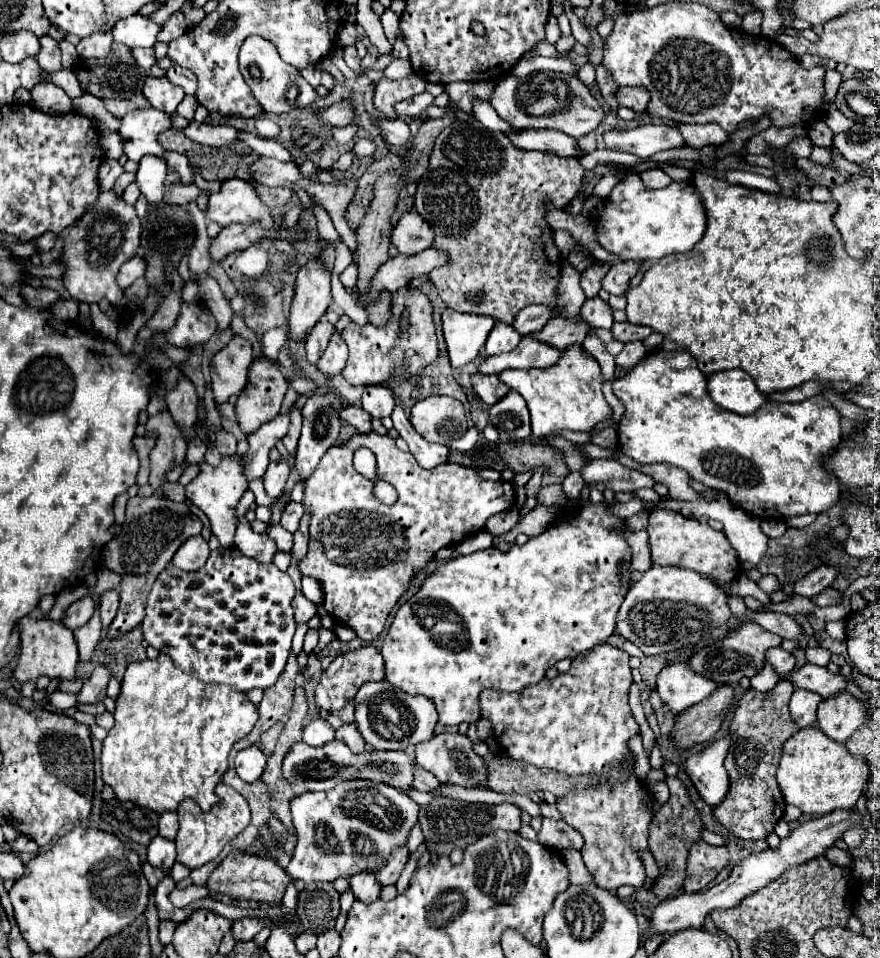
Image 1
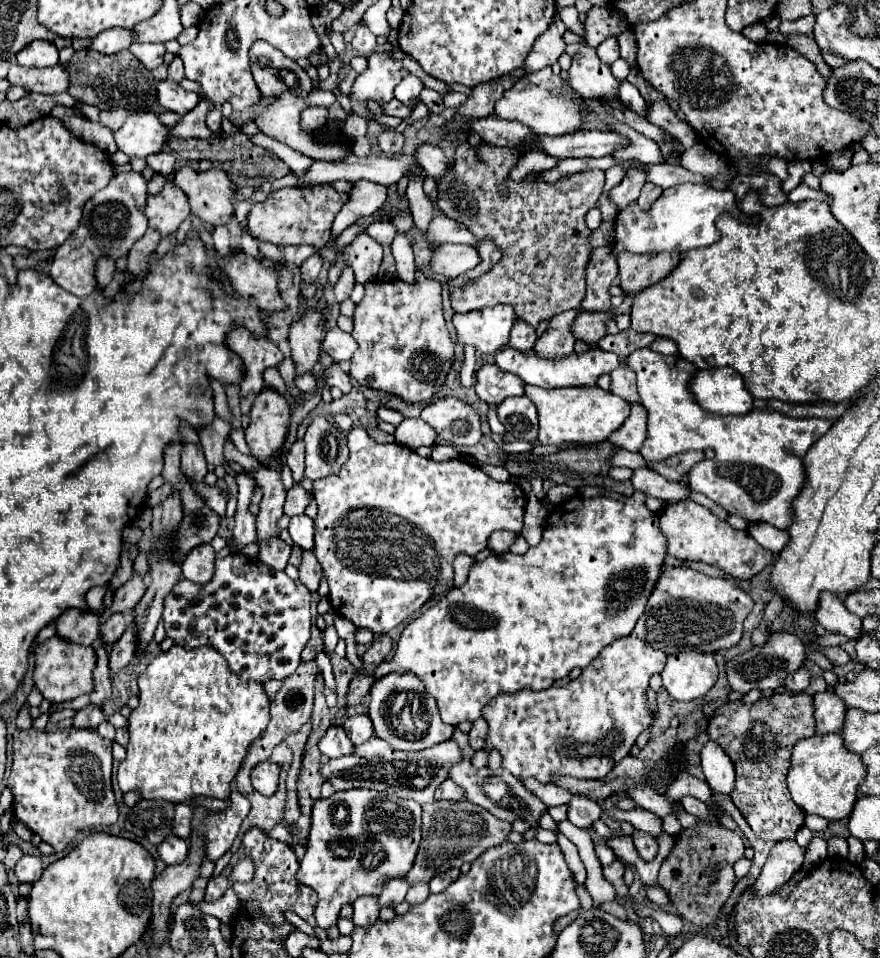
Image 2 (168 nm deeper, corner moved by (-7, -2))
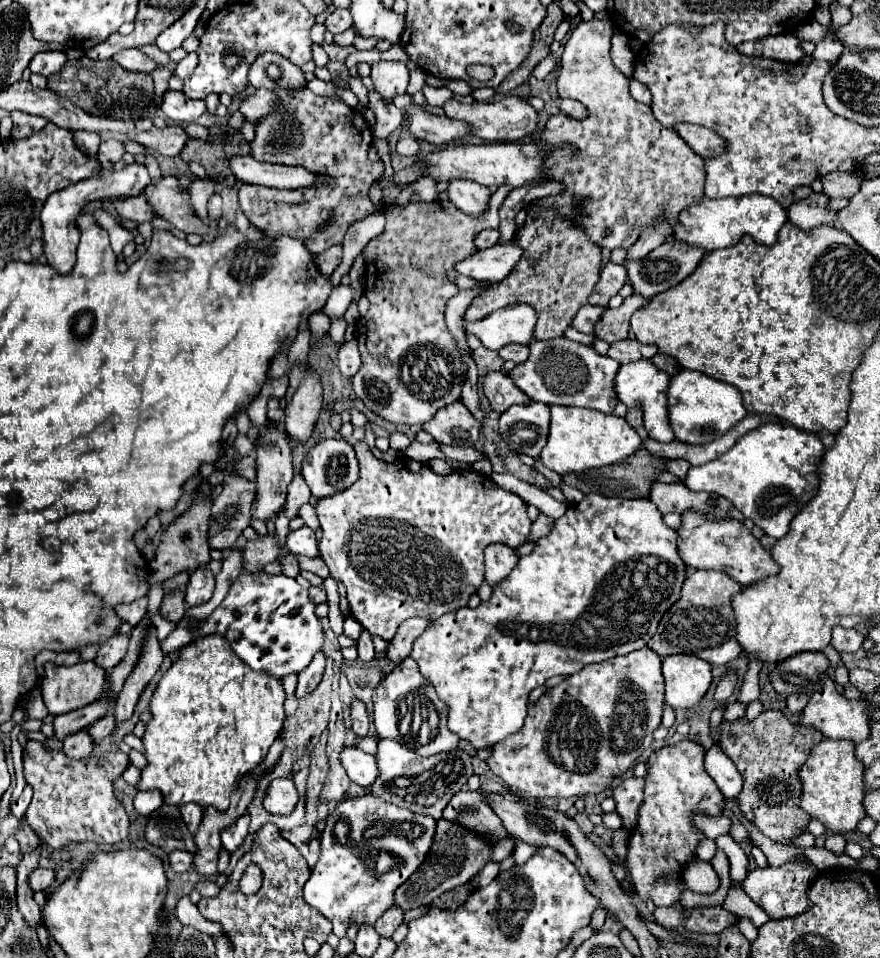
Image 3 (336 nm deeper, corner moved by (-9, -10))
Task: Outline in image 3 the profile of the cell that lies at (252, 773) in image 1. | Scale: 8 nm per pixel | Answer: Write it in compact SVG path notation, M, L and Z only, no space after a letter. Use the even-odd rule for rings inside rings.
M276 778L268 784L266 798L264 798L264 808L270 814L290 814L296 806L298 794L294 788L294 782L290 778Z

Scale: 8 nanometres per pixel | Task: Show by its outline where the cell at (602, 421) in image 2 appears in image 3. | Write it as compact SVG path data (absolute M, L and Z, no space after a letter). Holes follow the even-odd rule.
M550 406L550 434L540 460L558 474L590 470L624 460L640 448L640 442L638 432L616 414L604 414L590 408Z

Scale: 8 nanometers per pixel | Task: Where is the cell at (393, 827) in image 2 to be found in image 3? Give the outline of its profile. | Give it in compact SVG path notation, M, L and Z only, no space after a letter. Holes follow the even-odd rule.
M370 794L340 800L320 834L320 860L304 884L304 900L332 922L338 938L346 936L348 924L374 924L394 904L396 888L426 858L434 824L430 816L414 814ZM386 854L396 858L398 866L386 868Z

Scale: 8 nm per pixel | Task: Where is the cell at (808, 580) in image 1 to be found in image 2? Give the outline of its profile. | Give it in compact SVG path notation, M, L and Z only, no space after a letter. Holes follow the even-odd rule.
M834 594L820 596L820 610L816 612L816 620L828 632L844 634L850 640L856 640L862 634L862 620L850 614Z

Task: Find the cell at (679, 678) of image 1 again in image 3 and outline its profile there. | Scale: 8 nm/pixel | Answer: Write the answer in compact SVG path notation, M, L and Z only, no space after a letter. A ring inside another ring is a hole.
M668 656L662 662L662 676L666 682L666 704L692 708L704 698L712 682L712 666L696 656Z

